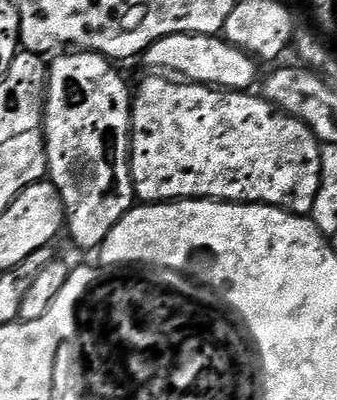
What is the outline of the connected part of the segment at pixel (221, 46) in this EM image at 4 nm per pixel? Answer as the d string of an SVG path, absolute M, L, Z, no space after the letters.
M169 35L156 41L146 50L144 62L154 67L150 69L157 69L162 73L173 73L183 80L203 83L205 87L216 87L223 91L249 92L253 88L250 86L254 82L255 86L260 79L259 64L254 56L232 46L225 37L216 35Z

